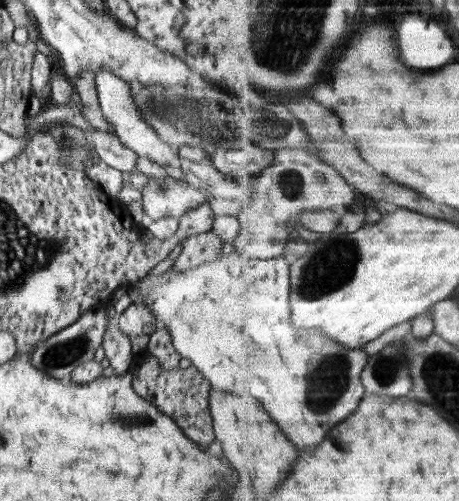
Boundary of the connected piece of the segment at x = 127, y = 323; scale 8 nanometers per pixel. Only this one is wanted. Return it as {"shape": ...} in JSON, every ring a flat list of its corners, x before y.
{"shape":[[132,303,119,317,120,332,124,332,129,339,137,336,152,335,156,330,157,318,151,310,142,304]]}

